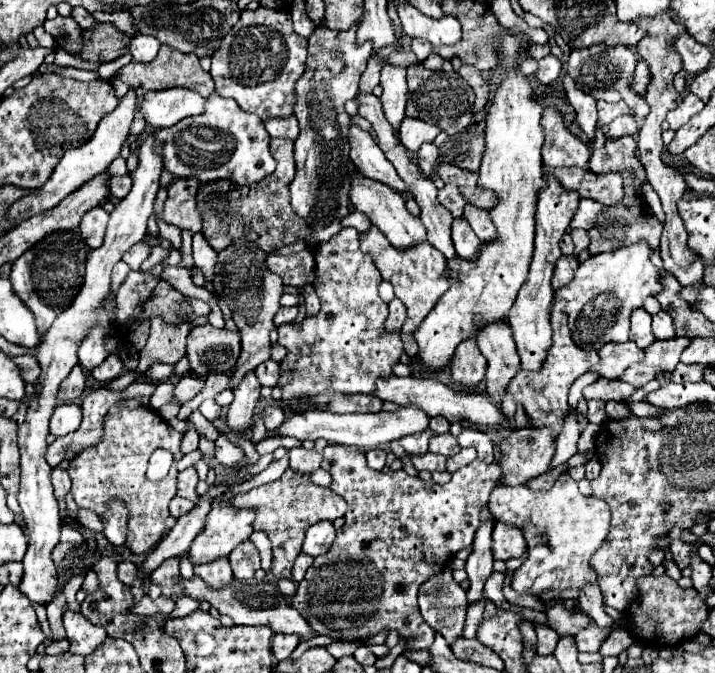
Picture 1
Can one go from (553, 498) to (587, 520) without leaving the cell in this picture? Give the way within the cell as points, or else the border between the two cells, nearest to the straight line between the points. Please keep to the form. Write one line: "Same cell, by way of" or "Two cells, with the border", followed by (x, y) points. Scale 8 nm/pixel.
Same cell, by way of (571, 510)

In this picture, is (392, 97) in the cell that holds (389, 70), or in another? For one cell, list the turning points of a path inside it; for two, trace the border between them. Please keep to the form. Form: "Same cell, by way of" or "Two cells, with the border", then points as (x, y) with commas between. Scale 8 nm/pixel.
Same cell, by way of (396, 83)

